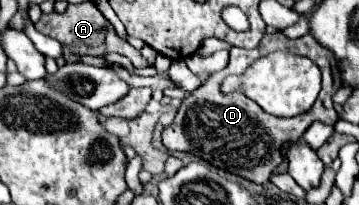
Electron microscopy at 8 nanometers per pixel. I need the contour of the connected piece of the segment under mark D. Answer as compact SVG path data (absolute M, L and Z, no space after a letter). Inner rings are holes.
M282 32L266 34L262 38L262 42L252 50L242 50L242 48L230 50L230 64L222 72L210 74L210 78L204 80L204 84L198 90L194 90L192 94L188 94L184 98L174 122L164 128L162 142L170 152L176 152L176 150L190 152L224 172L242 176L256 184L266 184L270 180L270 176L274 174L274 170L284 162L284 154L280 152L282 146L298 142L312 122L336 124L338 114L334 110L332 96L340 86L342 86L342 78L340 78L340 72L336 70L334 56L326 48L322 48L318 42L314 42L314 38L310 34L306 34L298 40L286 38ZM274 50L284 50L284 52L292 52L298 56L306 56L312 62L316 62L316 66L320 68L322 92L320 92L316 104L306 114L300 114L294 118L280 118L280 116L266 114L256 102L252 102L250 98L246 98L240 92L222 94L220 84L222 84L224 76L244 72L256 58L262 58Z

